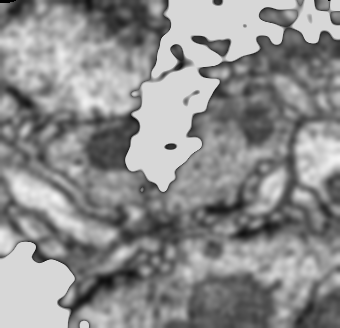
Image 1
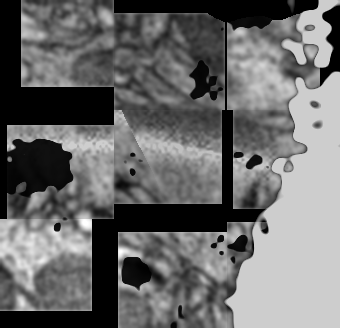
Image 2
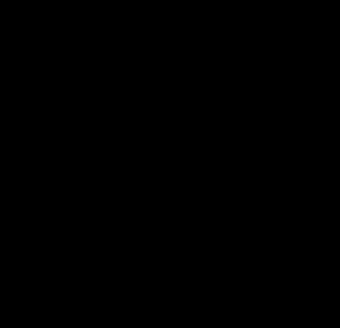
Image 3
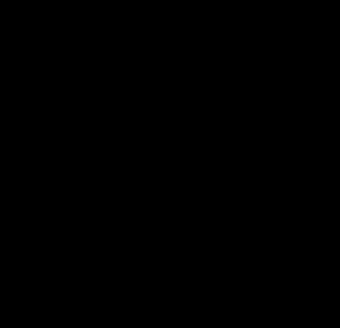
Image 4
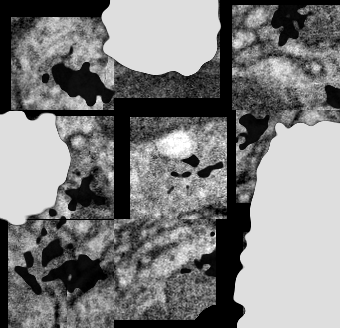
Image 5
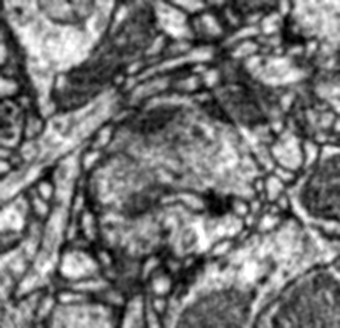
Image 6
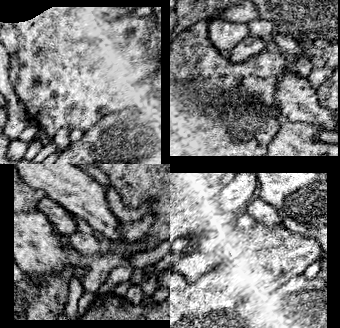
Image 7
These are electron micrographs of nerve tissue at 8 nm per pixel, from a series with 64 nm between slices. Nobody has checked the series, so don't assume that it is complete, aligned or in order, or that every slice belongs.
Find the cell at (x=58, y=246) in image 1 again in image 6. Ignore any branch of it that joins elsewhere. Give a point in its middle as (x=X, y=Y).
(x=77, y=265)

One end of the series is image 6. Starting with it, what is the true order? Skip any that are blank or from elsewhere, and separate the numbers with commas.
6, 2, 5, 7, 1

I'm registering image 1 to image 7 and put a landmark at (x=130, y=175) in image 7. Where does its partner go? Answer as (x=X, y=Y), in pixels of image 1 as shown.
(x=98, y=186)

